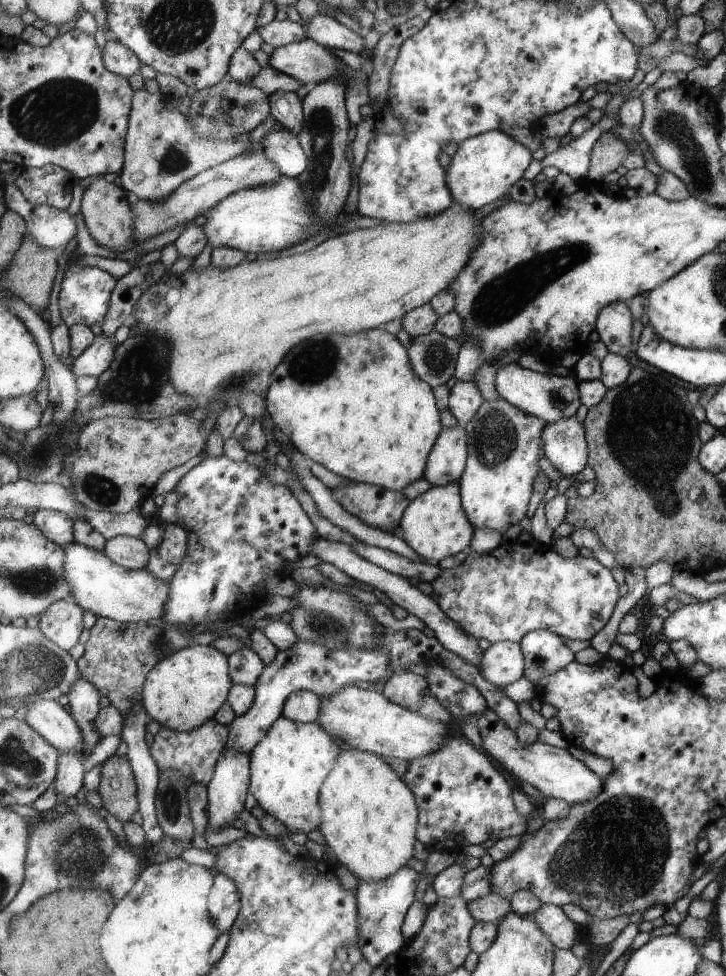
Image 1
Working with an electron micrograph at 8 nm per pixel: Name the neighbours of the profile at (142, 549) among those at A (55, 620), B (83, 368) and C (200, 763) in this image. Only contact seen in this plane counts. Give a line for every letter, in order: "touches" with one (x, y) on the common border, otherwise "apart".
A: apart
B: apart
C: apart

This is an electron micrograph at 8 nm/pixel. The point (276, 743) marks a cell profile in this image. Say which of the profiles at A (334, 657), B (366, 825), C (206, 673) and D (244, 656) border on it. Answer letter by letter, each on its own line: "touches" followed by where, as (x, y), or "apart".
A: touches (267, 732)
B: touches (323, 786)
C: apart
D: apart

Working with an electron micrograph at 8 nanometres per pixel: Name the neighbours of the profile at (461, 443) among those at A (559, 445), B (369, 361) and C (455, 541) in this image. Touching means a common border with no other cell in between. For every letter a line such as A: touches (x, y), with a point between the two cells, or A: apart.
A: apart
B: touches (431, 452)
C: touches (444, 485)

